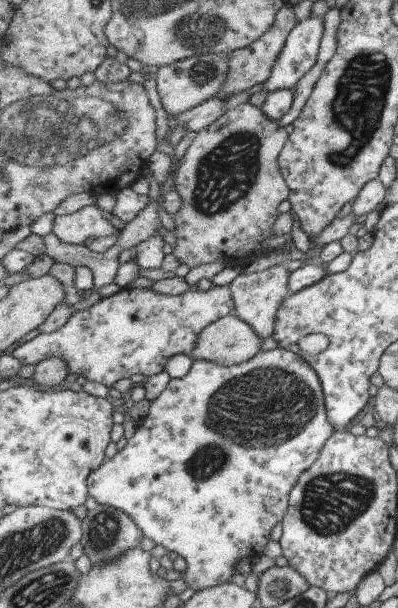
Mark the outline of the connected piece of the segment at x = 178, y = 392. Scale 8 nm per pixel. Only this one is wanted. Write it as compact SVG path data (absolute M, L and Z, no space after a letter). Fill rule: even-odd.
M278 347L260 352L255 358L233 366L225 366L216 362L195 360L192 371L183 378L174 378L168 389L151 402L148 415L138 424L136 433L128 440L128 444L112 459L91 475L90 486L92 501L109 505L129 513L140 526L146 536L162 544L168 551L175 551L185 558L187 570L182 573L189 587L196 590L215 588L220 584L232 581L238 571L238 565L248 557L256 561L268 543L272 541L272 531L284 523L291 507L293 489L299 484L300 478L322 457L322 452L336 433L327 410L327 393L323 380L315 366L300 353Z

